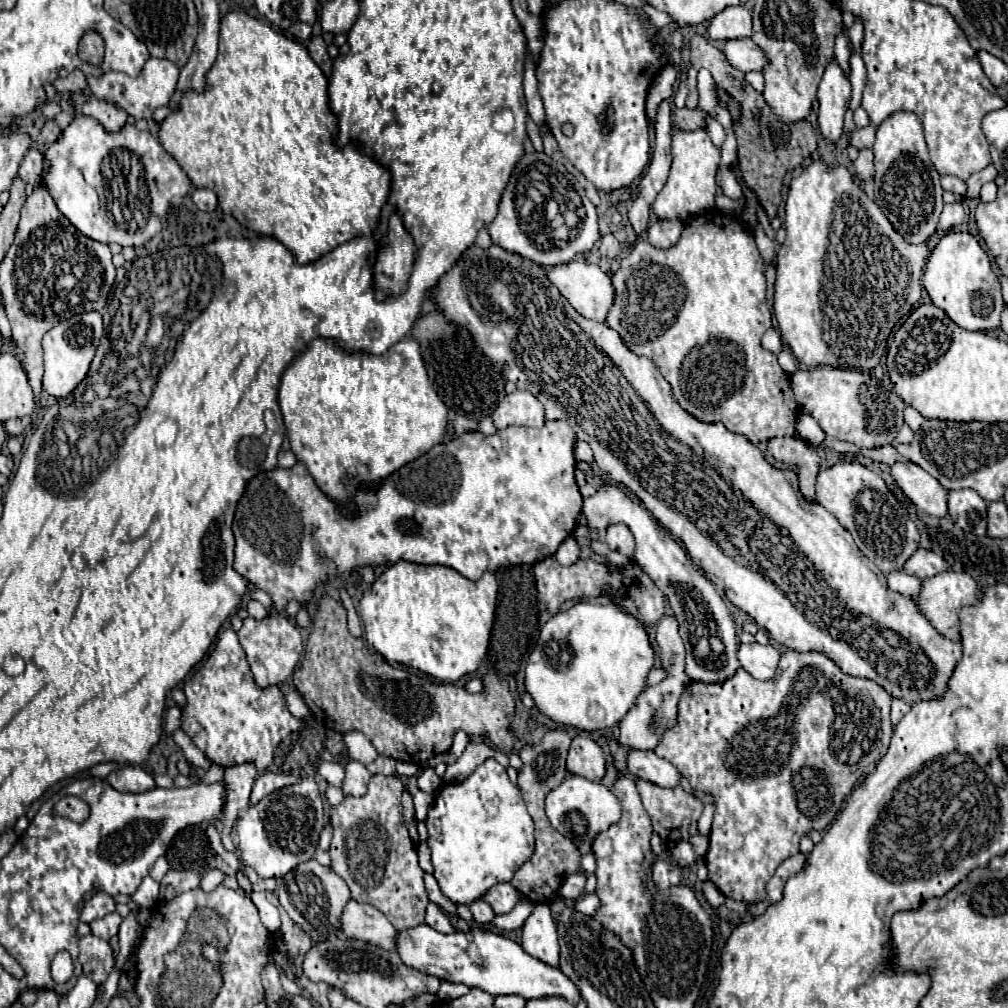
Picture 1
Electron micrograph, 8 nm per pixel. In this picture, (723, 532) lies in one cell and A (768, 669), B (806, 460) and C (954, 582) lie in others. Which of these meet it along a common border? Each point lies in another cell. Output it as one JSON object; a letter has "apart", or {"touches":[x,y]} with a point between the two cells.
{"A":{"touches":[776,644]},"B":{"touches":[798,486]},"C":{"touches":[932,624]}}

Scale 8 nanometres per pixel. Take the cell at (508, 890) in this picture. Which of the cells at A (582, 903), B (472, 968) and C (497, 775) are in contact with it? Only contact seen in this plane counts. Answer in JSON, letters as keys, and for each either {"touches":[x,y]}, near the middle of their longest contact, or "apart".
{"A":"apart","B":"apart","C":{"touches":[494,885]}}

